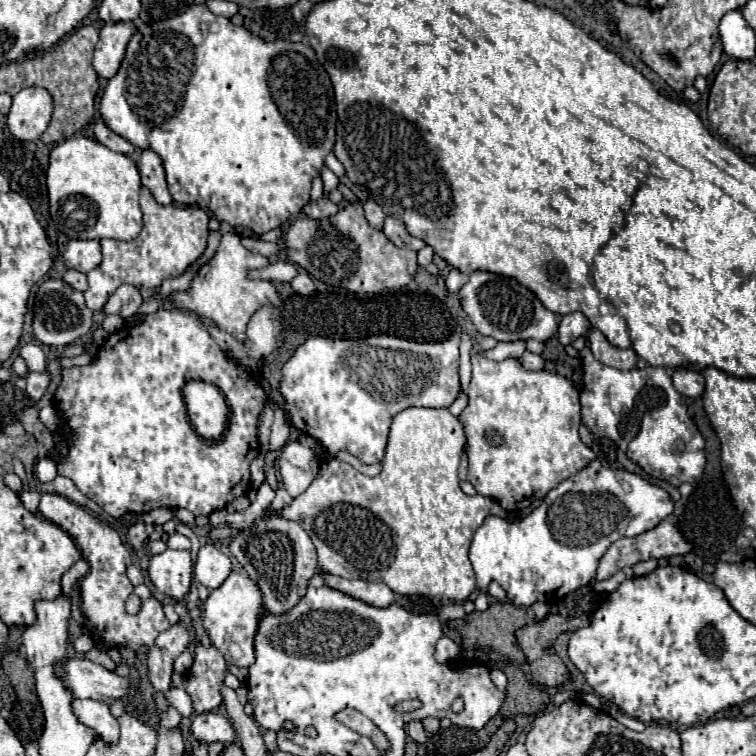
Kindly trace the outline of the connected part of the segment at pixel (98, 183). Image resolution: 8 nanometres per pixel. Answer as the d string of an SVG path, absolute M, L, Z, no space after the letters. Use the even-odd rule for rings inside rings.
M74 136L54 146L46 172L46 188L50 218L68 238L134 240L142 230L142 210L138 206L138 168L128 156L104 148L98 140ZM90 200L96 208L90 208Z

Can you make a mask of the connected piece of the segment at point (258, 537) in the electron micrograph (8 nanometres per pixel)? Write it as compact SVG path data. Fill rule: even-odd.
M278 488L274 500L270 502L270 508L276 512L270 518L258 518L252 526L240 530L230 540L230 552L240 562L240 566L246 570L246 574L258 584L264 604L270 612L286 612L304 596L308 588L308 578L312 578L318 572L316 564L316 548L308 536L308 532L300 526L296 520L282 518L282 508L286 508L292 502L292 496L286 492L286 488Z

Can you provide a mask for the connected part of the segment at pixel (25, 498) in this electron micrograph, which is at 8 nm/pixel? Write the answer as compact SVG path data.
M29 490L20 492L19 496L26 509L33 513L37 512L41 497L40 493L37 491Z

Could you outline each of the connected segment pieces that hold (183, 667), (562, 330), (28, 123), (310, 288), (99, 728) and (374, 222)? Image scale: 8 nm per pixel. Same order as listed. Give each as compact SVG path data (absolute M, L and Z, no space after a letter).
M184 650L176 660L174 660L174 672L186 672L188 668L192 666L192 654L190 654L190 650Z
M572 312L562 316L560 324L558 324L558 340L562 346L570 344L572 340L576 340L578 336L586 336L590 330L590 322L582 312Z
M24 88L12 100L12 110L6 118L14 138L28 142L38 140L48 128L52 116L52 96L44 88Z
M300 270L296 274L296 278L290 282L290 286L292 286L294 292L304 294L304 296L308 296L308 294L314 292L314 282L312 282L312 278L310 278L310 274L306 270Z
M74 700L72 702L72 710L76 714L76 718L92 728L102 740L108 740L110 744L116 744L118 740L118 722L116 718L110 714L110 706L106 702L98 702L98 700Z
M366 200L366 202L364 202L364 216L366 216L366 220L368 220L368 224L370 224L372 228L382 230L386 214L384 214L384 210L382 210L374 200Z

